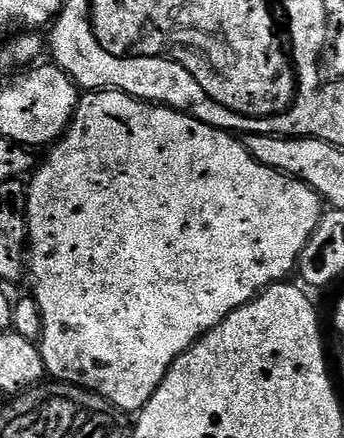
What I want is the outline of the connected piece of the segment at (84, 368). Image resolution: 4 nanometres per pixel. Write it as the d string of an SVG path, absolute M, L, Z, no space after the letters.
M97 90L88 92L81 97L80 103L76 106L76 115L72 117L72 123L68 125L67 132L63 138L55 143L47 151L48 154L44 158L44 163L35 167L34 173L31 175L30 181L27 183L28 188L28 261L26 263L27 273L32 278L31 297L36 299L38 308L42 312L42 336L39 340L40 355L44 361L44 369L49 375L52 374L57 383L67 384L69 386L83 386L86 390L91 390L103 396L106 401L115 406L121 412L139 412L143 410L146 403L152 399L154 392L162 384L162 380L168 375L168 369L171 368L178 360L178 356L182 356L188 351L195 342L197 342L203 334L208 334L218 324L222 324L226 320L226 316L230 316L240 306L251 302L253 298L259 295L261 290L267 290L268 287L274 286L285 281L284 278L288 273L297 269L300 261L300 253L302 248L306 248L306 244L310 240L310 236L314 232L314 228L320 223L320 215L324 213L326 206L319 194L314 192L314 188L310 188L302 180L291 178L289 174L278 172L274 168L266 168L262 164L258 164L254 160L254 156L244 146L243 141L235 133L227 130L219 130L216 126L206 124L202 120L193 118L191 114L174 110L171 106L161 106L155 102L146 102L142 98L131 98L128 94L123 94L120 90Z

